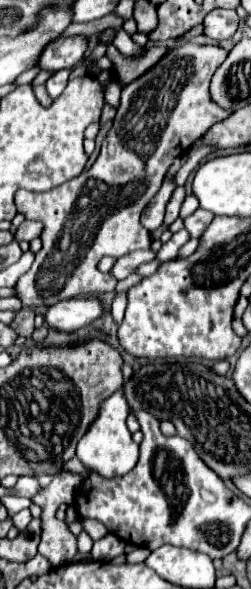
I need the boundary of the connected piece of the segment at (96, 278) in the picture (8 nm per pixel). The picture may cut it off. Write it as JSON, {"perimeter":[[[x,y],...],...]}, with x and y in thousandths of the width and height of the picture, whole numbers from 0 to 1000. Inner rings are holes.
{"perimeter":[[[733,71],[661,88],[661,95],[614,109],[574,129],[486,149],[478,180],[462,187],[438,224],[406,241],[406,255],[359,289],[335,289],[319,299],[223,316],[191,326],[64,326],[64,353],[96,363],[104,374],[167,377],[167,424],[143,431],[127,455],[72,475],[64,492],[96,520],[167,523],[223,516],[239,509],[279,509],[303,503],[406,503],[462,489],[462,475],[430,465],[406,465],[382,448],[406,435],[494,435],[534,424],[598,421],[598,394],[558,380],[558,360],[637,323],[645,302],[701,265],[741,261],[765,244],[861,207],[908,200],[916,190],[869,183],[837,170],[837,132],[853,119],[900,102],[908,85],[853,75],[765,75]]]}

